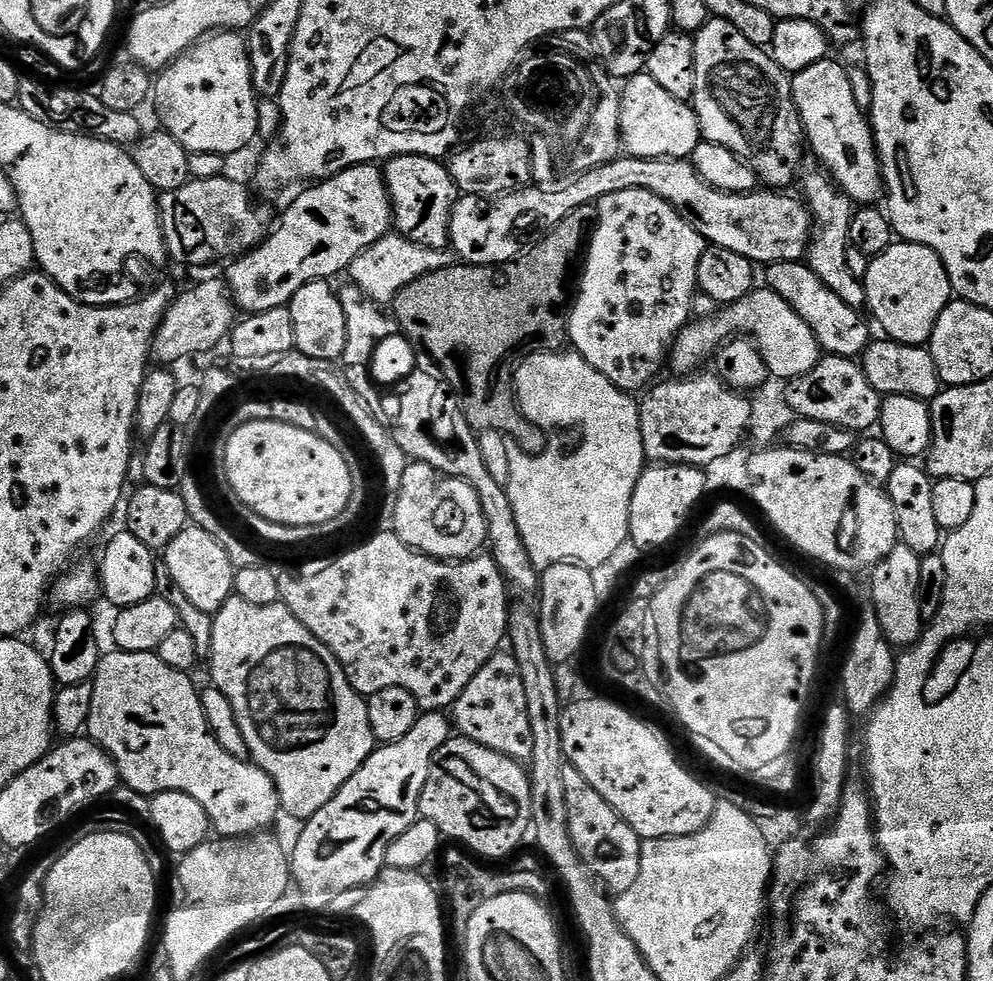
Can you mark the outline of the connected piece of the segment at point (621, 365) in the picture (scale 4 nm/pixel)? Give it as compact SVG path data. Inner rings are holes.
M617 190L614 194L606 194L606 198L602 198L596 204L596 226L592 230L591 240L586 245L586 259L583 261L582 275L578 280L580 293L577 296L575 293L574 303L568 313L568 339L571 347L583 360L590 362L590 366L594 366L598 374L610 378L610 382L614 382L614 386L618 386L624 392L636 394L636 391L639 393L647 389L657 379L655 376L659 374L660 367L663 364L665 367L666 357L671 353L676 335L693 319L692 299L698 296L696 287L698 262L702 258L705 247L706 241L702 238L702 234L698 234L698 230L694 230L694 226L690 226L690 222L683 220L665 200L658 198L658 194L650 194L650 190Z

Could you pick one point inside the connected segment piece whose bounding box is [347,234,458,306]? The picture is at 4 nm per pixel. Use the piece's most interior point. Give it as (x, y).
(382, 271)

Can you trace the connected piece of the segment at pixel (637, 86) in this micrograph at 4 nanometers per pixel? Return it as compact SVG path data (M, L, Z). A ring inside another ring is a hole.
M647 74L633 76L625 83L621 98L620 143L629 156L682 160L702 143L700 123L691 103L676 100Z

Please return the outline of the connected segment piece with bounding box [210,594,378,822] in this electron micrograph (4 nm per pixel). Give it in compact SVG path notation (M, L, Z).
M235 594L231 596L212 617L210 659L212 659L211 683L229 699L234 718L237 719L242 735L246 738L246 744L249 746L251 763L258 765L266 774L270 774L278 790L280 807L285 817L293 816L297 822L303 822L309 820L314 814L318 814L318 810L322 810L322 806L326 806L326 802L330 802L330 798L334 798L334 794L338 794L338 790L342 790L344 783L363 766L368 755L376 751L378 741L374 738L374 730L370 730L367 699L356 692L354 686L350 686L338 658L334 658L334 654L330 654L328 647L318 642L318 638L314 638L314 634L310 634L310 630L306 630L306 626L302 626L302 622L298 622L298 618L294 618L294 614L290 614L290 610L284 604L253 606L241 596Z

